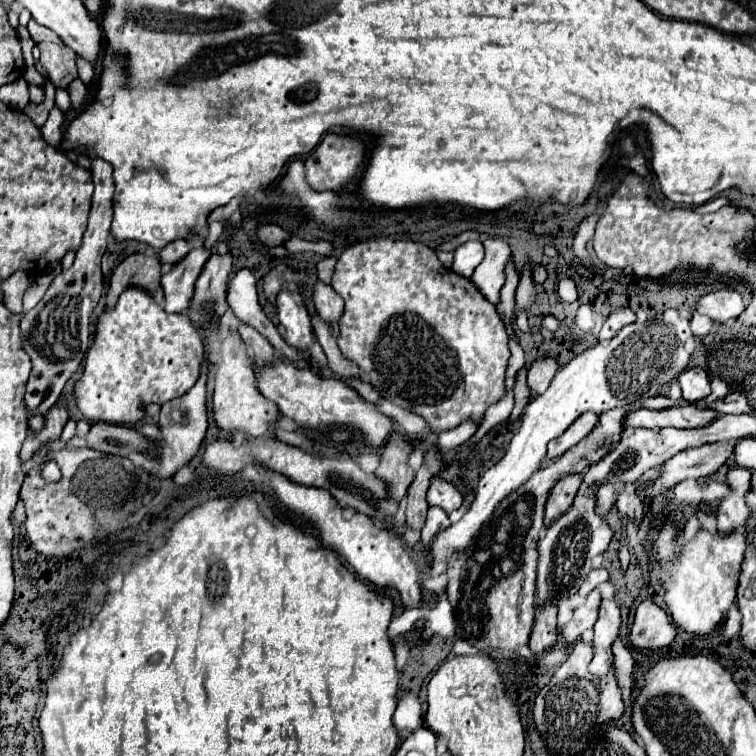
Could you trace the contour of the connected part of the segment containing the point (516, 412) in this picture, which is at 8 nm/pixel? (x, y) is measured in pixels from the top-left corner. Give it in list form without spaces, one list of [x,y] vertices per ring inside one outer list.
[[[523,368],[517,376],[517,382],[515,382],[515,408],[513,408],[511,420],[517,420],[523,414],[523,408],[529,402],[529,394],[531,394],[531,390],[527,386],[527,370]]]

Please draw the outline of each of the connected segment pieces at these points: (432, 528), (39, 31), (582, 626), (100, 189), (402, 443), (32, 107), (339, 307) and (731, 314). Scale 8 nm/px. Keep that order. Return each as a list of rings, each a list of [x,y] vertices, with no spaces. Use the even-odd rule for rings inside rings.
[[[431,506],[429,512],[427,512],[425,526],[423,526],[423,530],[421,530],[421,542],[423,542],[425,550],[429,550],[433,538],[435,538],[441,530],[445,530],[445,528],[449,528],[449,526],[451,526],[449,516],[443,514],[443,510],[439,510],[437,506]]]
[[[29,20],[27,30],[41,50],[39,62],[47,70],[49,80],[57,88],[67,88],[67,84],[77,78],[75,52],[71,52],[71,48],[65,46],[65,42],[53,30],[35,24],[35,20]]]
[[[593,590],[585,598],[585,602],[579,608],[575,608],[573,618],[561,628],[561,638],[567,644],[573,644],[585,630],[589,630],[589,628],[595,626],[599,602],[601,602],[601,594],[599,594],[599,590]]]
[[[91,160],[93,162],[94,192],[91,199],[91,214],[89,226],[83,234],[83,242],[75,254],[75,262],[71,268],[59,274],[59,280],[53,280],[43,300],[23,314],[21,318],[21,340],[23,350],[29,354],[33,362],[31,376],[27,380],[25,390],[25,408],[27,418],[35,414],[45,414],[61,396],[67,380],[77,372],[79,364],[83,362],[89,344],[91,344],[91,316],[99,304],[103,294],[103,274],[101,274],[101,258],[107,250],[107,240],[111,232],[113,220],[113,178],[111,178],[111,164],[105,160]]]
[[[393,432],[381,454],[381,464],[375,470],[375,476],[383,478],[389,484],[389,496],[393,496],[397,502],[401,502],[415,476],[415,472],[407,464],[411,452],[413,442],[407,436]]]
[[[27,104],[27,106],[23,108],[23,112],[25,112],[25,114],[33,120],[33,124],[39,126],[39,128],[45,124],[45,120],[47,120],[47,116],[49,116],[49,110],[51,110],[51,108],[49,108],[49,106],[43,106],[43,104],[41,104],[41,106],[39,106],[39,104]]]
[[[321,280],[313,286],[313,302],[319,310],[317,314],[327,322],[337,322],[339,314],[343,312],[343,298],[331,288],[331,284],[325,284]]]
[[[715,290],[711,294],[705,294],[697,300],[695,310],[699,314],[709,316],[715,322],[727,322],[731,318],[737,318],[745,306],[741,302],[741,294],[735,290]]]

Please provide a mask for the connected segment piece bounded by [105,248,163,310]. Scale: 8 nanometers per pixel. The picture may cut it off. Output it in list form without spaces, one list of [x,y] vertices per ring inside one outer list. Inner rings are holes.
[[[147,248],[145,252],[137,252],[125,258],[111,274],[111,286],[107,292],[105,310],[113,310],[117,298],[127,288],[141,288],[153,296],[157,304],[163,304],[163,290],[159,286],[161,278],[161,262],[155,250]]]

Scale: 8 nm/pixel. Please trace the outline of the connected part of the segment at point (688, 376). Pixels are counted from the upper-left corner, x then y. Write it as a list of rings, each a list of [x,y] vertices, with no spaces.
[[[687,368],[681,376],[679,376],[679,386],[683,392],[683,398],[693,402],[693,400],[701,400],[707,398],[711,394],[709,388],[709,376],[703,368]]]

